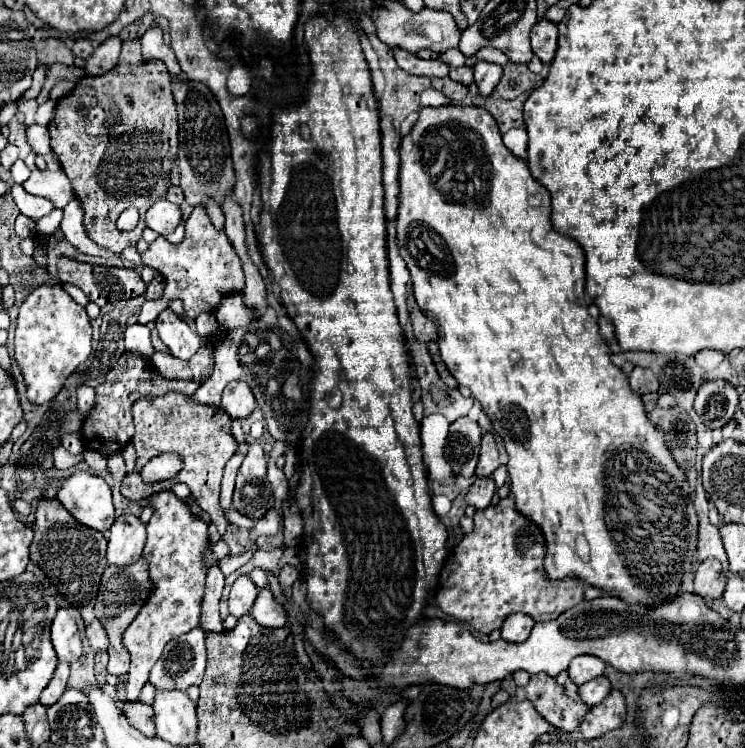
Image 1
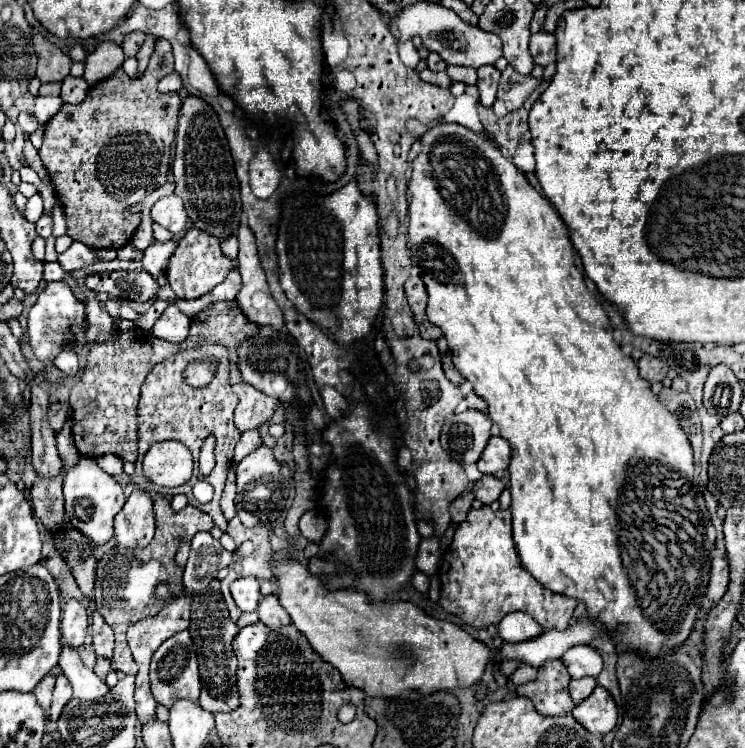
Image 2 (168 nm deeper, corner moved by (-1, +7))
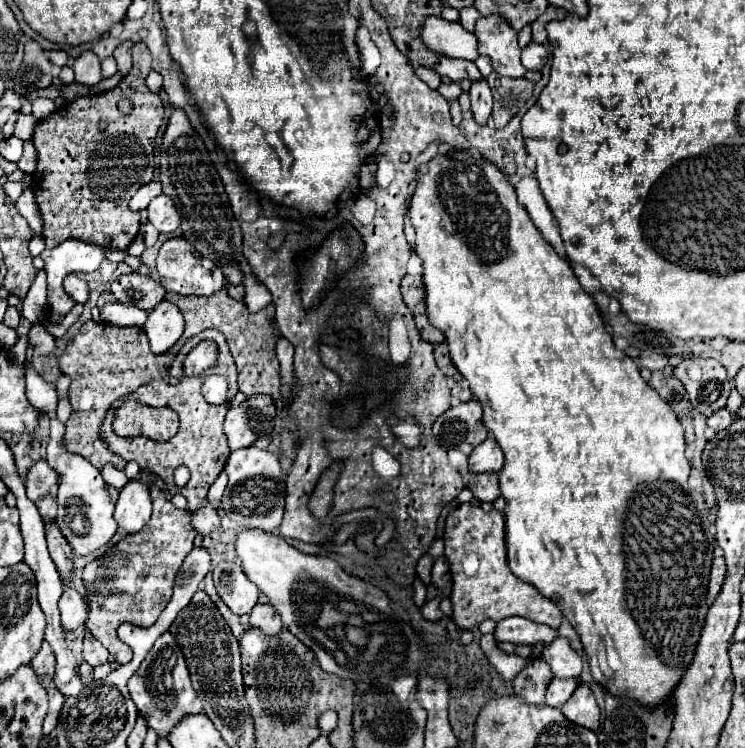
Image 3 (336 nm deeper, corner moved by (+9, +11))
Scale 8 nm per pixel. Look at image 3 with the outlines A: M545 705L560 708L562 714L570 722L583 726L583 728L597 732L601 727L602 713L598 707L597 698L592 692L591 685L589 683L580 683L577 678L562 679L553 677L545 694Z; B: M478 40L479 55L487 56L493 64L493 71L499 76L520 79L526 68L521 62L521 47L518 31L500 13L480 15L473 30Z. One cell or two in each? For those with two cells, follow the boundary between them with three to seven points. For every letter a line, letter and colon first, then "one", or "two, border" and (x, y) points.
A: two, border (581, 683), (561, 706), (561, 709)
B: one

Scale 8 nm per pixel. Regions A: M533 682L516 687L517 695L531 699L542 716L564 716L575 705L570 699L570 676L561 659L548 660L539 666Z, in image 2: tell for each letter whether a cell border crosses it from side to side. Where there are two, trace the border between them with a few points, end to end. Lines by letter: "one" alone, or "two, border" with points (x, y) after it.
A: one

